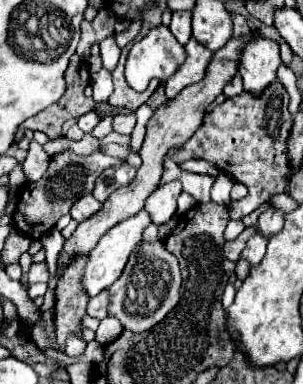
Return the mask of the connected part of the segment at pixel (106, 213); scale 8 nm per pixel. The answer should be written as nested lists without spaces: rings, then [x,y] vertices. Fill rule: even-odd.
[[[231,38],[221,50],[217,50],[217,52],[213,54],[213,58],[211,58],[211,62],[209,62],[209,66],[207,66],[207,74],[203,76],[201,82],[187,86],[187,88],[185,88],[183,92],[179,92],[173,100],[167,100],[163,106],[159,106],[159,108],[155,110],[155,114],[153,114],[151,120],[147,122],[147,136],[145,136],[143,148],[141,148],[141,152],[139,152],[143,164],[139,166],[135,180],[133,180],[129,186],[125,186],[125,188],[121,188],[121,190],[115,190],[115,192],[111,194],[111,198],[103,204],[103,208],[101,208],[93,218],[81,222],[81,224],[75,228],[75,232],[71,234],[71,238],[65,240],[63,250],[59,252],[59,258],[57,258],[57,274],[55,274],[55,280],[48,283],[47,292],[44,295],[44,302],[40,307],[41,312],[54,308],[55,288],[59,278],[61,278],[61,274],[63,274],[63,270],[67,268],[67,264],[73,262],[73,258],[77,258],[77,256],[89,254],[89,252],[97,246],[99,238],[101,238],[109,228],[113,228],[115,224],[119,224],[119,222],[131,218],[133,214],[137,214],[137,212],[143,208],[147,196],[149,196],[153,190],[157,190],[157,186],[159,186],[159,182],[161,182],[161,174],[163,174],[163,156],[167,156],[167,150],[169,150],[169,148],[185,144],[185,142],[191,138],[191,134],[195,134],[195,130],[201,126],[203,116],[205,116],[205,108],[223,92],[225,84],[237,74],[237,66],[239,66],[239,60],[241,60],[241,52],[243,52],[243,46],[245,46],[247,42],[249,42],[249,40]]]

